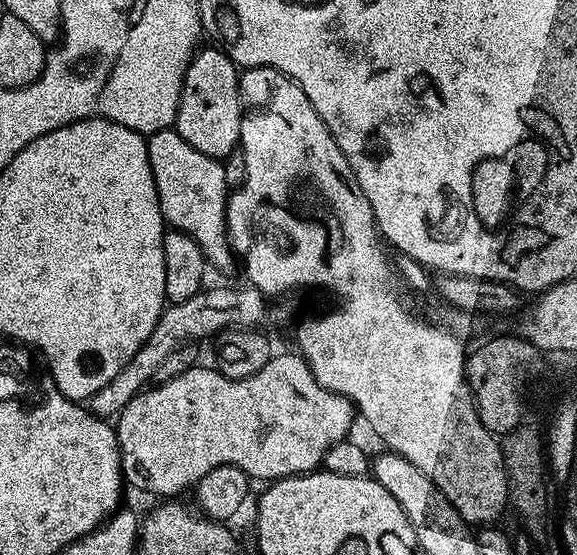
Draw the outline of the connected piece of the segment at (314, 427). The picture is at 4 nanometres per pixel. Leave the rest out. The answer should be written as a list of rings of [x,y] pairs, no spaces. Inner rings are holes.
[[[299,353],[291,354],[273,354],[270,362],[262,365],[262,369],[258,369],[258,373],[254,373],[245,379],[227,379],[224,374],[213,369],[211,366],[208,366],[208,368],[203,367],[203,365],[197,365],[170,381],[159,385],[152,385],[145,390],[139,391],[134,397],[134,401],[130,401],[130,405],[126,405],[126,409],[122,409],[120,414],[115,416],[114,419],[116,436],[118,437],[118,445],[120,446],[120,464],[124,469],[125,484],[129,488],[137,487],[138,490],[145,491],[148,495],[180,497],[183,496],[180,494],[187,487],[188,490],[195,488],[200,479],[206,477],[206,473],[210,473],[210,469],[218,469],[222,465],[234,465],[238,469],[242,469],[253,480],[264,479],[263,481],[285,479],[291,475],[307,475],[309,471],[317,470],[323,464],[328,450],[338,441],[349,438],[350,432],[348,430],[352,427],[354,408],[351,399],[347,399],[344,395],[339,395],[322,385],[318,385],[318,381],[311,369],[308,368],[308,362],[305,361],[303,355]]]

